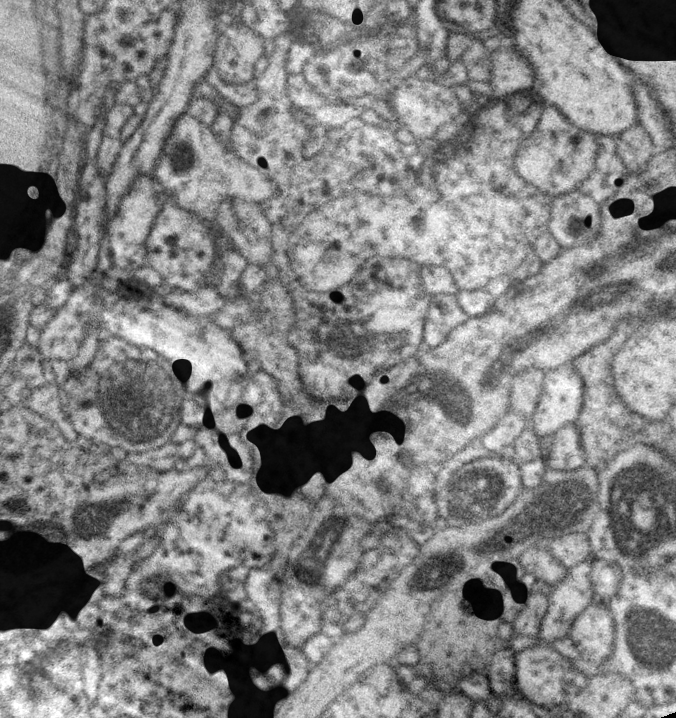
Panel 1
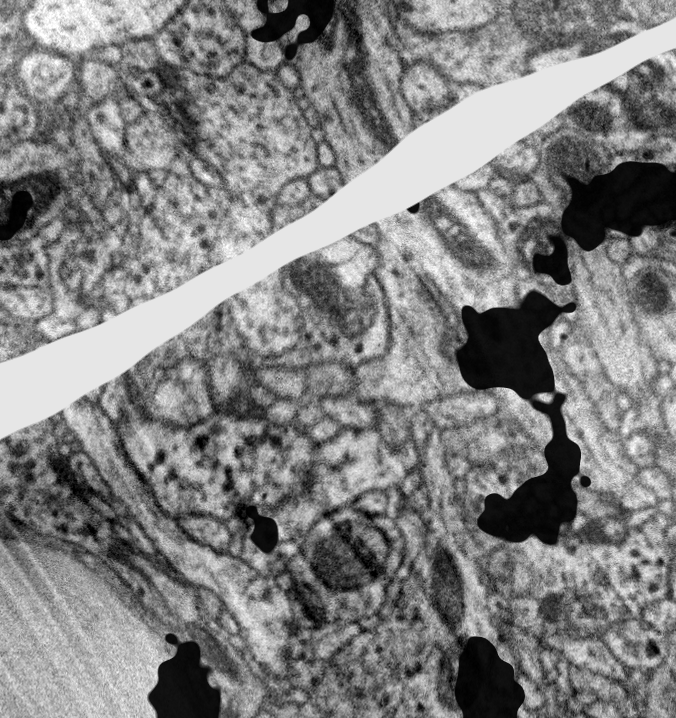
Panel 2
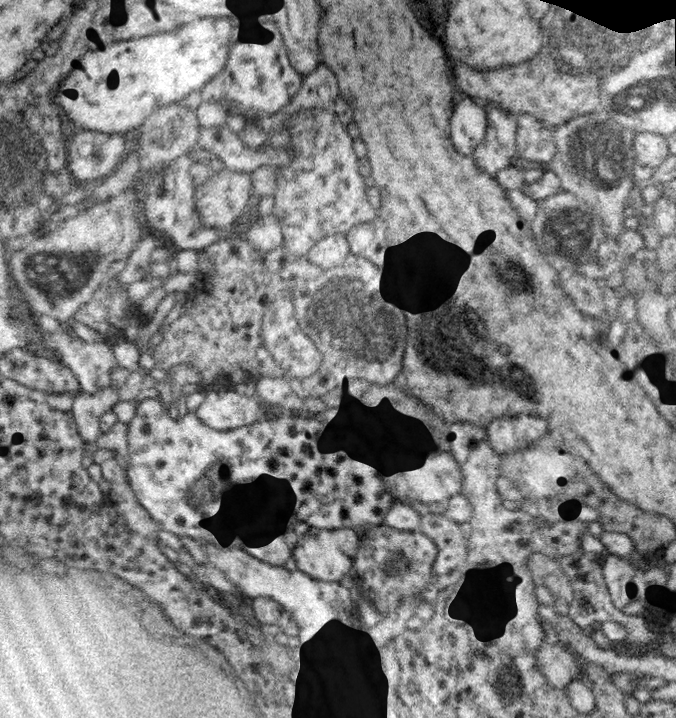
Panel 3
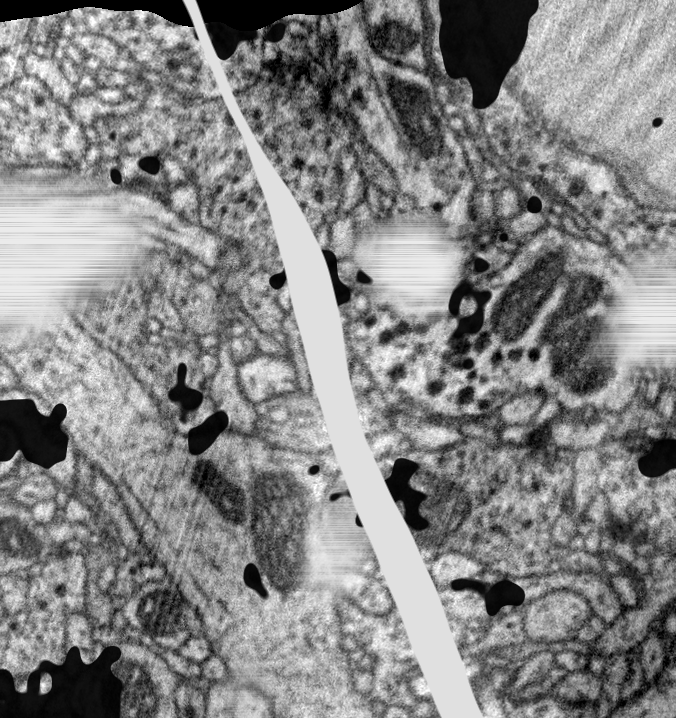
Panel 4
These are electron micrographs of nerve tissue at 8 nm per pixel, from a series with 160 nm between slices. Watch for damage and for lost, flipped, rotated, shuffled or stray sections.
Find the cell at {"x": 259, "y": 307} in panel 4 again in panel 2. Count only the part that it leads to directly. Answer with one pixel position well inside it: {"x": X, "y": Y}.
{"x": 414, "y": 530}

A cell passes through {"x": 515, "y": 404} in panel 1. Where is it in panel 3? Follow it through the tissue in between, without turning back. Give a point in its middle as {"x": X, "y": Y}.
{"x": 493, "y": 156}

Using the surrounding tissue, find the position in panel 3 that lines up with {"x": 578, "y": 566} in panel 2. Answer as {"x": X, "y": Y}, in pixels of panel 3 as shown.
{"x": 645, "y": 580}

